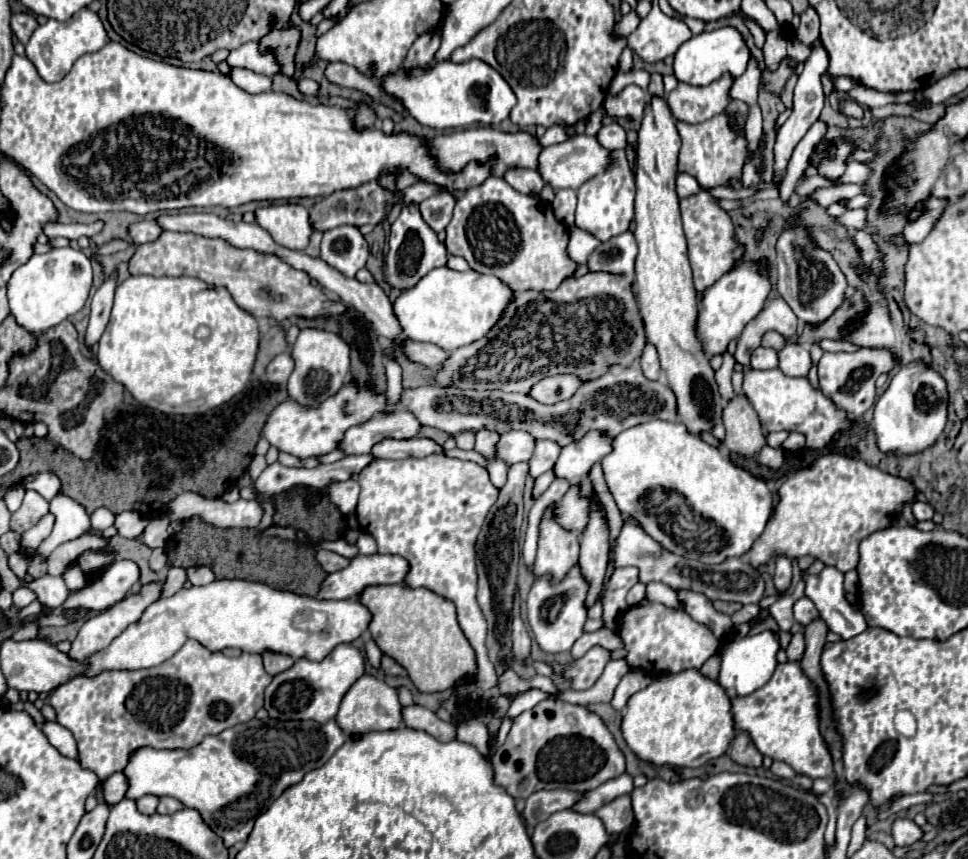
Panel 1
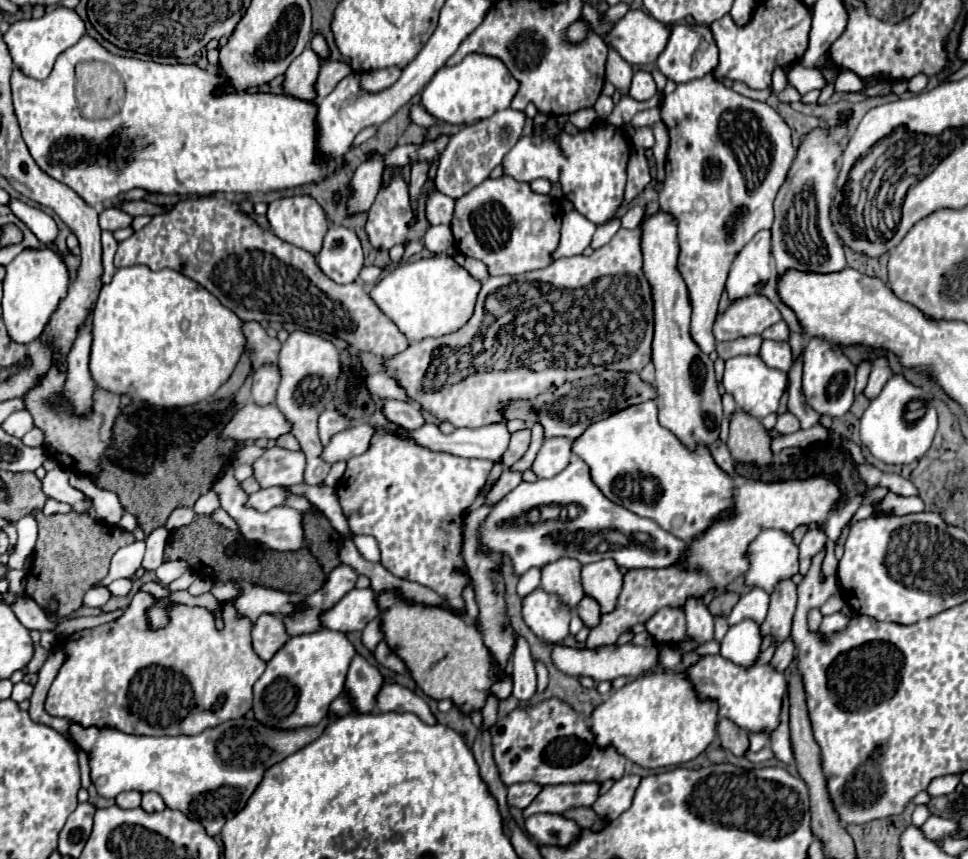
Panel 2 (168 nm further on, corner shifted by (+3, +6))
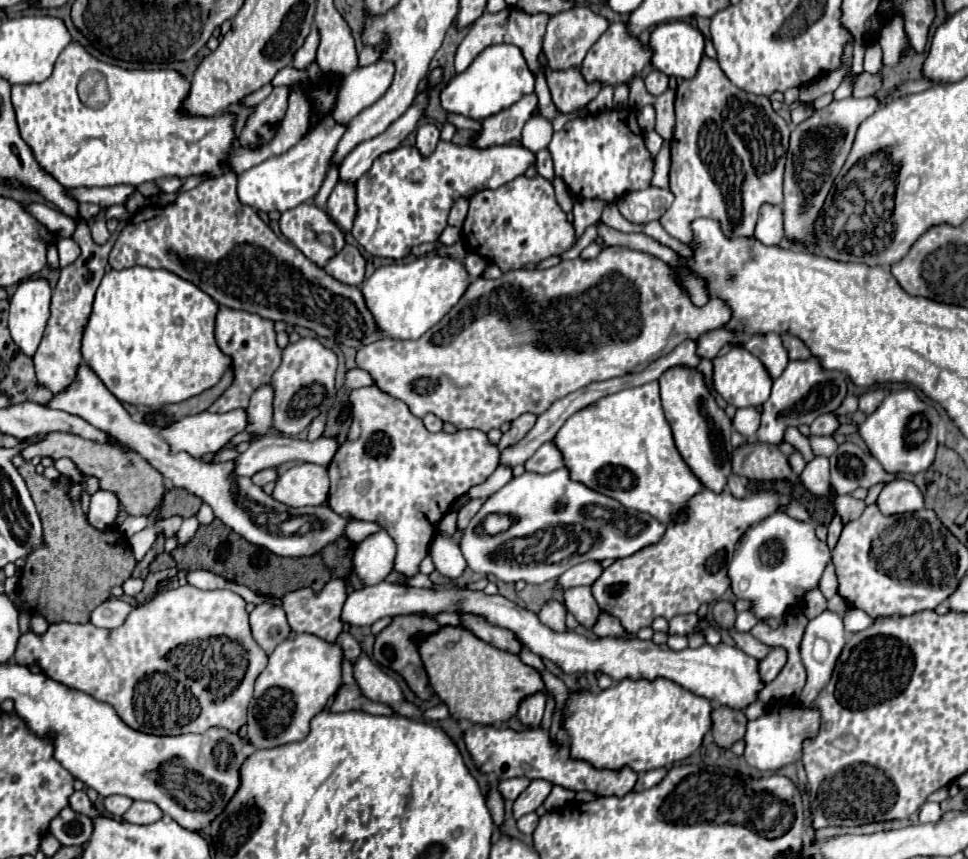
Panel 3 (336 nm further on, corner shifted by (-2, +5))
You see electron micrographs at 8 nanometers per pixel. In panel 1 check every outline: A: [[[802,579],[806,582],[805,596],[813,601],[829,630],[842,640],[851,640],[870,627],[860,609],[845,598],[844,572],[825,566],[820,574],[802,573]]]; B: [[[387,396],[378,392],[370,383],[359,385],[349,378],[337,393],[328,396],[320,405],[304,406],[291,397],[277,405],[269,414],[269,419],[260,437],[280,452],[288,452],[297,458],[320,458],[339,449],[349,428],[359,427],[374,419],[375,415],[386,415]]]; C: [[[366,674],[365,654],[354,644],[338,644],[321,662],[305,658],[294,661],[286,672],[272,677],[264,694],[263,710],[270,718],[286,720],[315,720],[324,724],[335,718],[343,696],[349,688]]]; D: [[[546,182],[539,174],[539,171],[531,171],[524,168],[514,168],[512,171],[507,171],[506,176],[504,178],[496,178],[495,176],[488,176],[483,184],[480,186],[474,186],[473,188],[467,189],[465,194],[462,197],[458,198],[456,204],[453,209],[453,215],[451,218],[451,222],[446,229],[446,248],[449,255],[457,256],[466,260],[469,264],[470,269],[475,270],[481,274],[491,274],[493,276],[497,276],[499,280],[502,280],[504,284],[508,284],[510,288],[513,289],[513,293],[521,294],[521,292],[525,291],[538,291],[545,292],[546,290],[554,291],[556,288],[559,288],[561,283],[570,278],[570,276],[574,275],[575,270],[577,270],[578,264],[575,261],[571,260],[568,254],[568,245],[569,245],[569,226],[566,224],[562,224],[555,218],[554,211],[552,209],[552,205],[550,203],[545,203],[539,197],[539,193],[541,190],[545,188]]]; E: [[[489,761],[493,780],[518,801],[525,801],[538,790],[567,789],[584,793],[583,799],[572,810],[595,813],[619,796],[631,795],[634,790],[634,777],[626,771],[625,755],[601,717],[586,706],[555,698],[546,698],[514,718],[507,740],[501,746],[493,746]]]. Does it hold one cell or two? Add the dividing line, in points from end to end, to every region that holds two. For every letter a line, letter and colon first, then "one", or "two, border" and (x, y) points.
A: one
B: one
C: one
D: two, border (504, 178), (518, 191), (525, 194), (534, 193), (538, 195)
E: two, border (625, 771), (604, 783), (584, 793)

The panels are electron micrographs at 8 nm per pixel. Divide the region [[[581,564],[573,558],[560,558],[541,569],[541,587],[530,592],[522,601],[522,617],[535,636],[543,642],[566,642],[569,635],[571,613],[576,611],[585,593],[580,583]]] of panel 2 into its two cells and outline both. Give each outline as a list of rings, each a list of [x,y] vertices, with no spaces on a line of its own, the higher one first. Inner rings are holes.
[[[560,558],[541,569],[541,588],[555,594],[569,610],[576,611],[585,593],[580,583],[581,564],[573,558]]]
[[[541,587],[524,597],[521,612],[532,633],[545,643],[563,643],[570,636],[572,611],[555,594],[548,594]]]

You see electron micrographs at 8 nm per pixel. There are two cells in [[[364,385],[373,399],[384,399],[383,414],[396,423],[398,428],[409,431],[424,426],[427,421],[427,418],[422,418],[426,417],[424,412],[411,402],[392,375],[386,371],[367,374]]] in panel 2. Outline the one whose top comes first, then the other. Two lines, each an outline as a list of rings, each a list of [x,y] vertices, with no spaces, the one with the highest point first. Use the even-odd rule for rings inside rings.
[[[386,371],[365,375],[364,385],[373,399],[381,398],[395,399],[395,401],[411,401],[405,394],[404,389],[401,389],[392,375],[388,375]]]
[[[384,399],[383,414],[387,415],[391,422],[396,423],[402,430],[417,430],[427,421],[424,412],[415,403]]]

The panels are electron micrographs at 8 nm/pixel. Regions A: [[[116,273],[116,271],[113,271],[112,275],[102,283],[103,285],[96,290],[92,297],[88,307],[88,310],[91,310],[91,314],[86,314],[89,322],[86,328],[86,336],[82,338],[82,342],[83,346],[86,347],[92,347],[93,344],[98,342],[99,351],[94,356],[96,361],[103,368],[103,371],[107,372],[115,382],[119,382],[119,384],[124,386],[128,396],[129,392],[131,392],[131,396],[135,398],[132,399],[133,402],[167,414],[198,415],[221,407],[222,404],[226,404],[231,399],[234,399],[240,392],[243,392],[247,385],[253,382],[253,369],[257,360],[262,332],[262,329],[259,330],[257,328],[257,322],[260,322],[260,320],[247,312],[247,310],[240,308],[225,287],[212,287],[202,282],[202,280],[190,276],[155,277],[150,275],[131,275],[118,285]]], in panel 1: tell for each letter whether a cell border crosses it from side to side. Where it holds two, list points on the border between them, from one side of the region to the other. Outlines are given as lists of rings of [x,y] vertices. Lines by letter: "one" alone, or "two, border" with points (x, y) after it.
A: two, border (117, 284), (114, 289), (110, 316), (98, 341)

